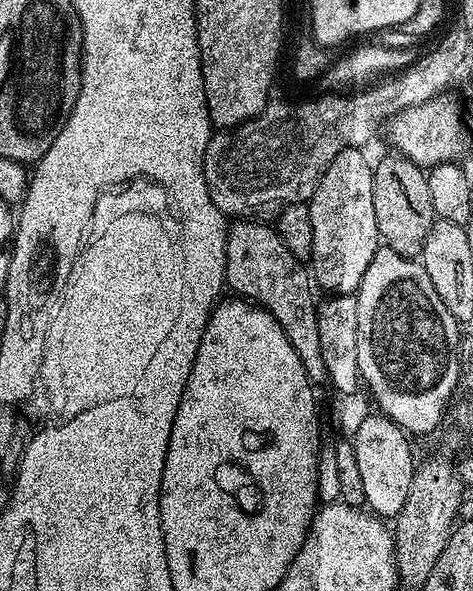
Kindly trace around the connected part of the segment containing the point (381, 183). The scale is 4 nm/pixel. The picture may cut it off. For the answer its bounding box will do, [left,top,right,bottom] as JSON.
[373,152,437,259]

